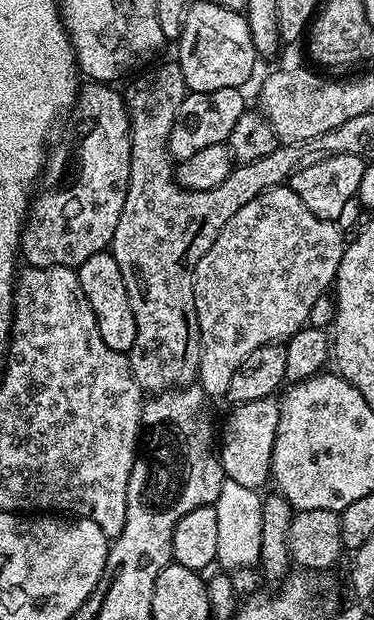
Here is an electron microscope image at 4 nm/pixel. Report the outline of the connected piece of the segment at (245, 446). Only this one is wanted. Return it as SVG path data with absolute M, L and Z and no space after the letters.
M272 395L235 405L232 410L219 433L218 454L223 474L241 487L257 491L270 480L273 443L276 441L277 423L280 422L278 398Z

